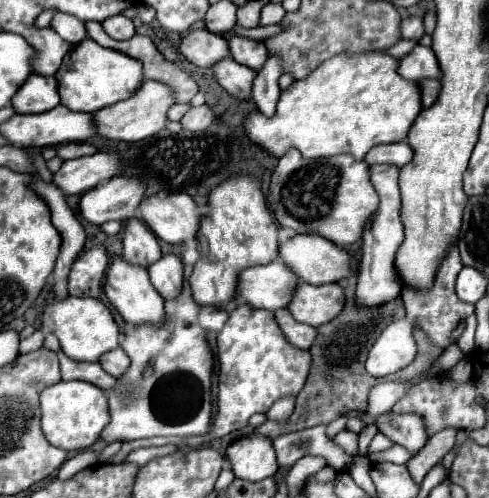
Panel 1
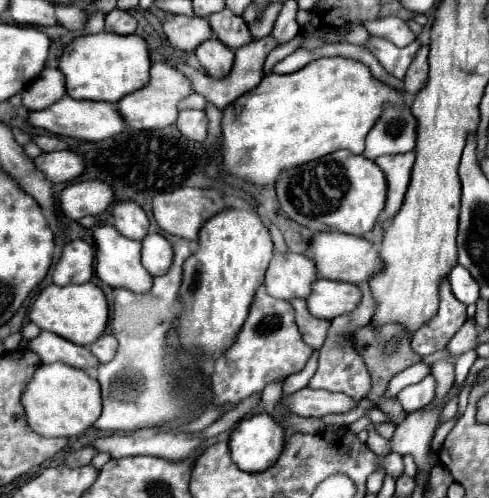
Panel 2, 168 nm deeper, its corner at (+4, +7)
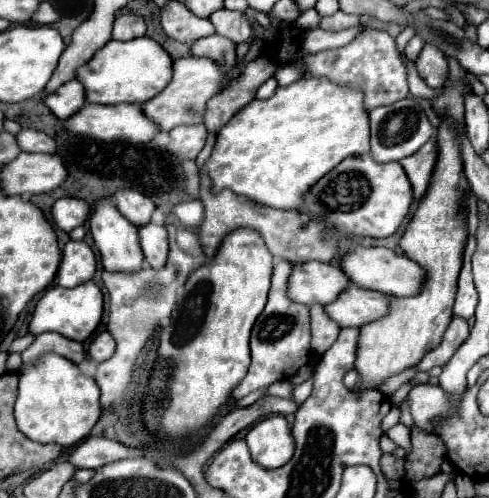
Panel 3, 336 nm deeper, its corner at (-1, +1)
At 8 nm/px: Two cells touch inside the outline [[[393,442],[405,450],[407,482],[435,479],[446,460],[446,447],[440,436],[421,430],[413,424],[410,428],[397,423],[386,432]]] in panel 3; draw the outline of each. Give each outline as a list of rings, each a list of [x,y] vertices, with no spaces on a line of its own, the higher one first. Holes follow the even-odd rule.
[[[397,423],[396,426],[390,428],[386,434],[398,447],[401,447],[403,450],[405,450],[404,459],[407,459],[412,452],[410,428],[405,426],[405,424]]]
[[[413,424],[410,427],[410,442],[412,445],[412,452],[406,459],[406,477],[407,482],[418,481],[421,479],[435,479],[431,476],[437,474],[439,476],[441,465],[446,460],[446,447],[440,436],[432,434],[426,430],[421,430]]]

